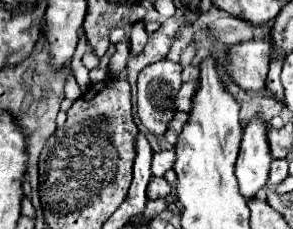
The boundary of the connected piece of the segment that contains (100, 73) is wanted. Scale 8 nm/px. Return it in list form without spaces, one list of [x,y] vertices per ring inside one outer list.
[[[107,50],[105,56],[101,58],[101,66],[89,72],[89,78],[91,78],[93,84],[99,84],[99,82],[103,82],[103,80],[107,78],[107,62],[109,62],[109,56],[111,56],[113,52],[115,52],[115,50]]]

